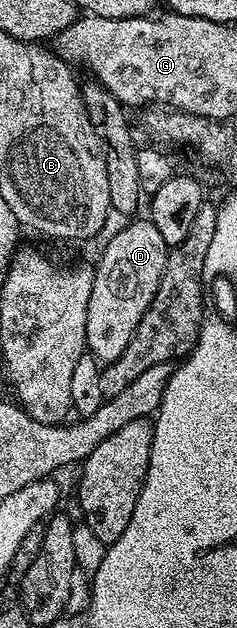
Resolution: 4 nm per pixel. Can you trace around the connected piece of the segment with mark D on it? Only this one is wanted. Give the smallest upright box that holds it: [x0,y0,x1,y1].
[87,219,171,363]

